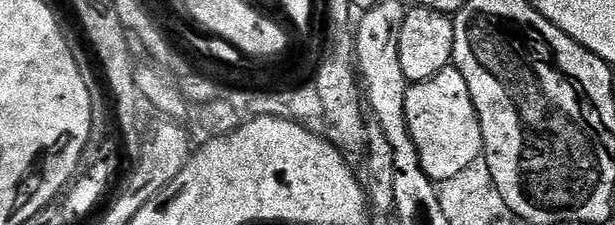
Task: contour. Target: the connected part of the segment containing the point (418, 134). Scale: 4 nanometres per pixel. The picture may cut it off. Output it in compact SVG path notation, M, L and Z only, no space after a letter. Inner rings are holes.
M448 67L428 81L414 82L407 90L405 115L421 167L431 181L438 183L453 179L481 156L481 123L469 95L469 83L465 83L465 75L461 75L459 69Z

